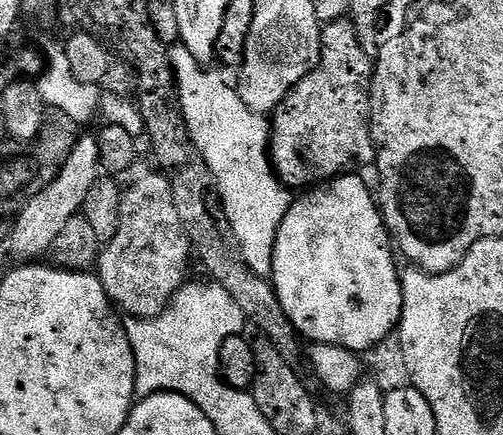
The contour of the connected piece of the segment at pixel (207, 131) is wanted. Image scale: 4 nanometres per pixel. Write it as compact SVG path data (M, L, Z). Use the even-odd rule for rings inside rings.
M175 46L169 52L171 69L175 72L175 86L179 89L179 106L191 135L191 141L197 146L201 158L209 166L215 179L215 187L223 200L223 209L229 218L229 226L233 226L233 234L237 234L237 242L241 242L241 254L245 254L245 262L249 262L249 270L258 276L270 277L273 270L273 250L277 230L285 218L285 214L293 203L292 193L286 184L280 182L271 167L269 149L271 146L271 120L266 115L249 110L245 102L241 102L238 87L223 81L224 73L207 72L208 70L189 50Z

